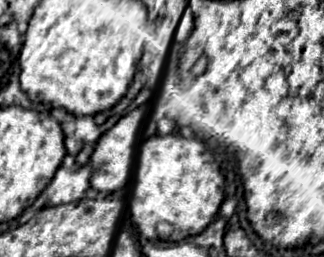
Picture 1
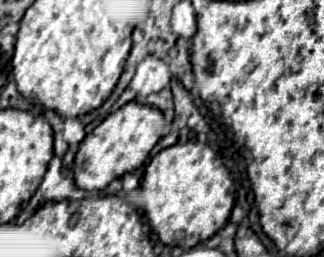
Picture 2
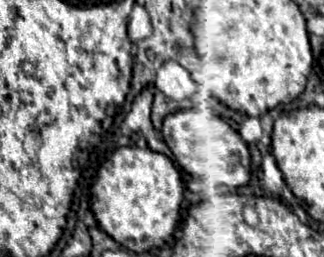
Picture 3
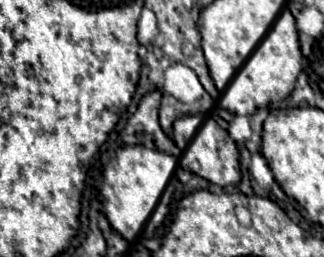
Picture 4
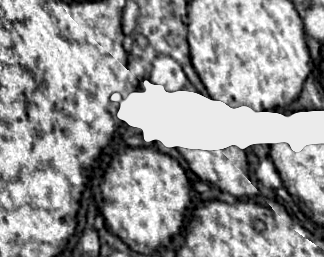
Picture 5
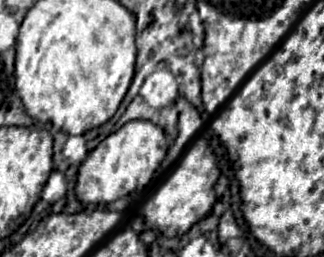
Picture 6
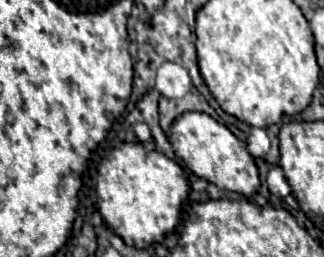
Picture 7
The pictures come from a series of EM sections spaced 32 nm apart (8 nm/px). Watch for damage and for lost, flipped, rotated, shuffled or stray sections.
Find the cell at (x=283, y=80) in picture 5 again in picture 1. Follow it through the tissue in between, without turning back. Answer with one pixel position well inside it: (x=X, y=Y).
(x=82, y=43)

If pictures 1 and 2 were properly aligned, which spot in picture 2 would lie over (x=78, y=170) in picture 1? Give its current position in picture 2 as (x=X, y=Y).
(x=66, y=169)

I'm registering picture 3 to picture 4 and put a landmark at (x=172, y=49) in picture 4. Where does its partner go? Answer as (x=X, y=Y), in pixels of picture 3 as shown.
(x=163, y=48)

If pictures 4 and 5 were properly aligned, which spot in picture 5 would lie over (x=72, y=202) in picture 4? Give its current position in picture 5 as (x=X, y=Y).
(x=70, y=203)

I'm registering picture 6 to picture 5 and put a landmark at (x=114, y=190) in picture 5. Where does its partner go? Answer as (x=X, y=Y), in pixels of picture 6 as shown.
(x=205, y=175)

